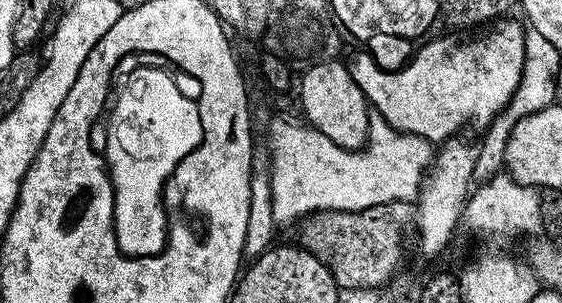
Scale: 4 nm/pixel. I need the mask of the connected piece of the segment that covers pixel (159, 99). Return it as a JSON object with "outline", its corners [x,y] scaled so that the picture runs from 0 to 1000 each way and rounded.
{"outline":[[[251,224],[231,244],[215,310],[199,333],[199,356],[183,512],[201,591],[208,805],[226,845],[279,845],[294,822],[301,776],[290,670],[294,604],[319,535],[352,488],[365,442],[351,330],[336,320],[290,228]]]}

